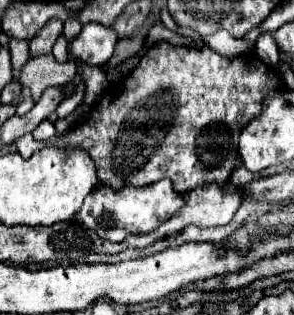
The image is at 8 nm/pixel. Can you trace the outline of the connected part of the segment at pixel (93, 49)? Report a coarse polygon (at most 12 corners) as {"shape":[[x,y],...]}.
{"shape":[[89,22],[67,46],[87,66],[109,62],[117,32]]}

